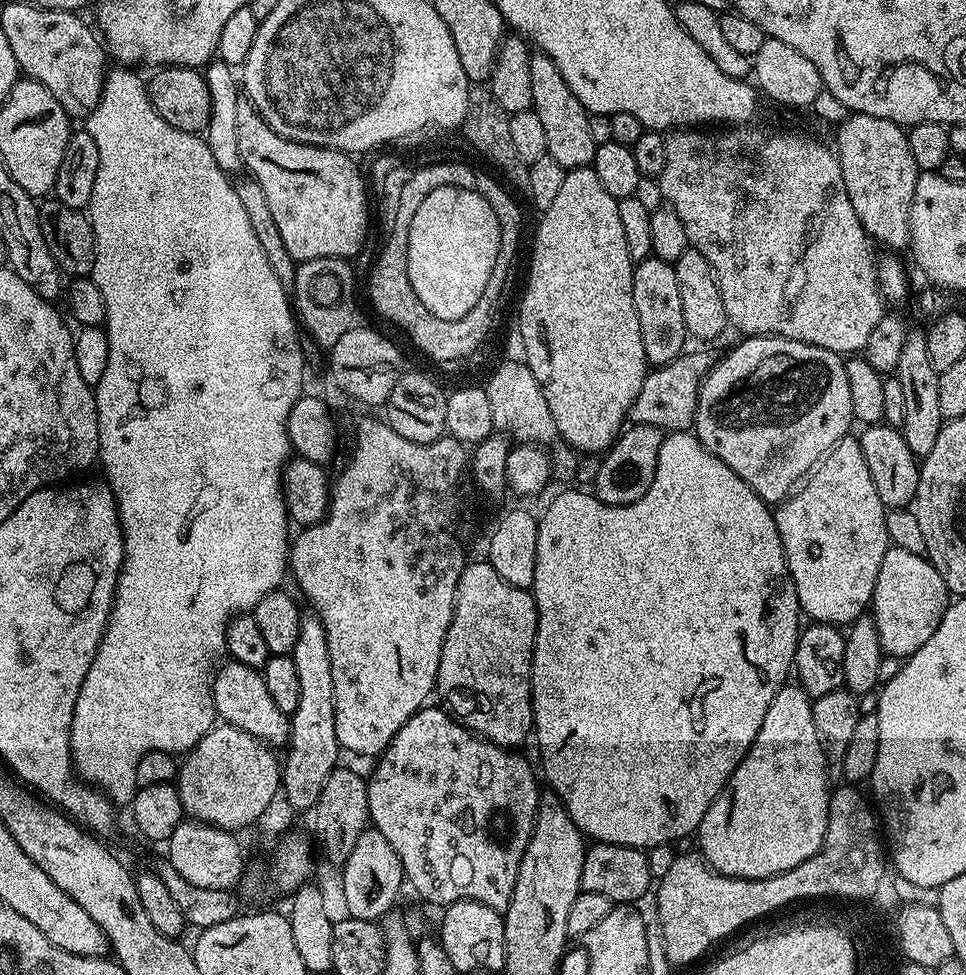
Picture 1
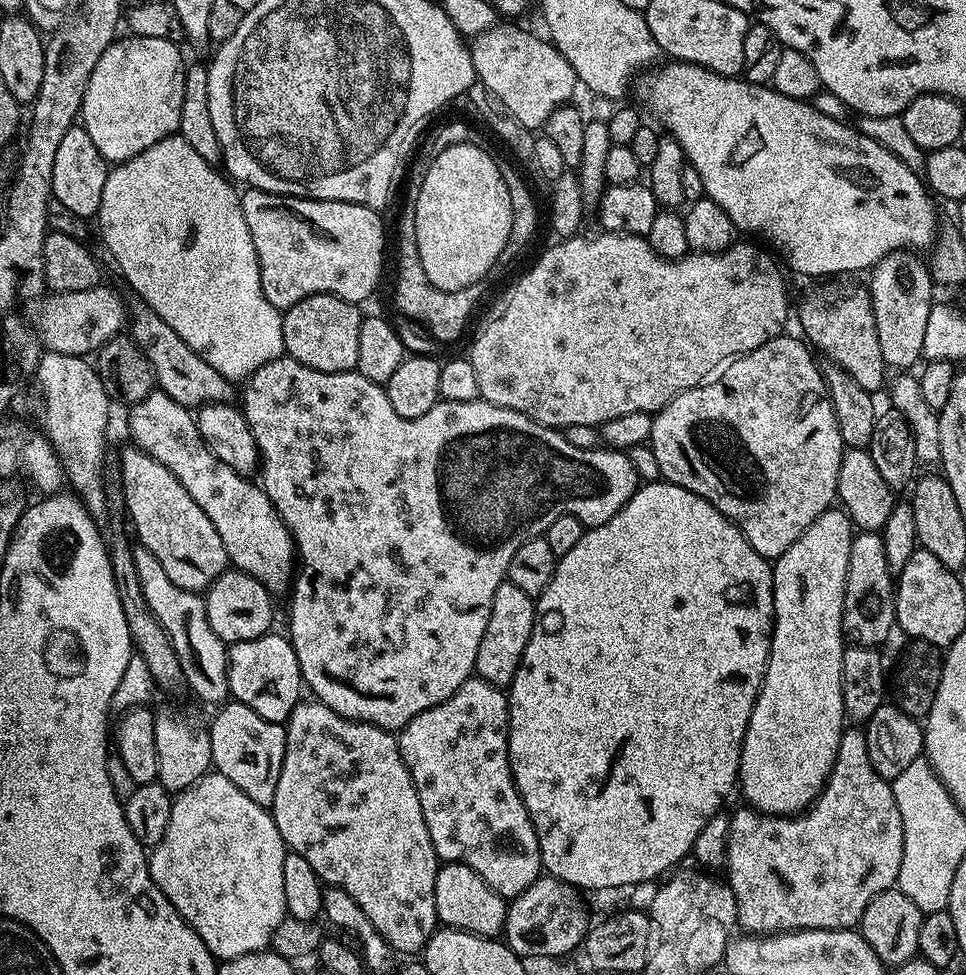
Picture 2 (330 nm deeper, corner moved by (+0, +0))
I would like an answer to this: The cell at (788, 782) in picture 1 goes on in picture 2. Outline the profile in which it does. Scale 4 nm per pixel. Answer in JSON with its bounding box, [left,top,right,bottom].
[738,506,854,816]

